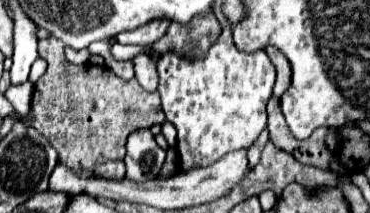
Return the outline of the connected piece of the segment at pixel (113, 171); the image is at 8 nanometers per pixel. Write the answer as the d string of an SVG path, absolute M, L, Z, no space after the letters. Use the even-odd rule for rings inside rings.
M107 161L103 165L99 165L97 169L97 175L103 177L103 179L123 179L125 177L125 167L123 167L123 161Z

